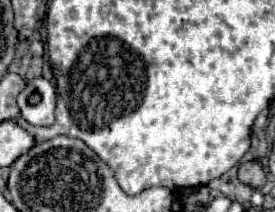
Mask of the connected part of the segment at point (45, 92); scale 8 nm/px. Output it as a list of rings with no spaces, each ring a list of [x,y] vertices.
[[[45,78],[31,80],[17,96],[21,116],[33,126],[51,126],[55,122],[55,84]]]

